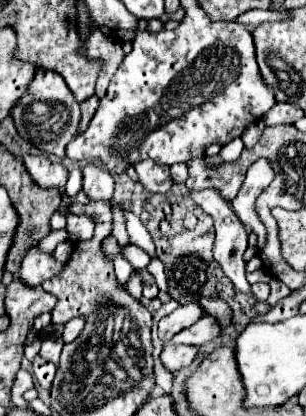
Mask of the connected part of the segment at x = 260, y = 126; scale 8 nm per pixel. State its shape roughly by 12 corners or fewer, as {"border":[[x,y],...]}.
{"border":[[257,121],[245,129],[241,138],[250,149],[259,141],[265,123]]}

